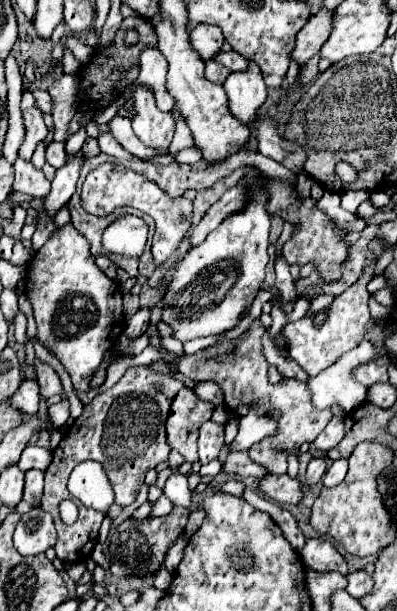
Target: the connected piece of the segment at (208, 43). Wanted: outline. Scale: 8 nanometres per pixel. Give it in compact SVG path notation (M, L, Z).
M196 24L190 30L190 40L192 40L194 48L198 50L198 54L202 56L202 60L214 58L214 52L218 52L224 44L222 30L212 24Z

